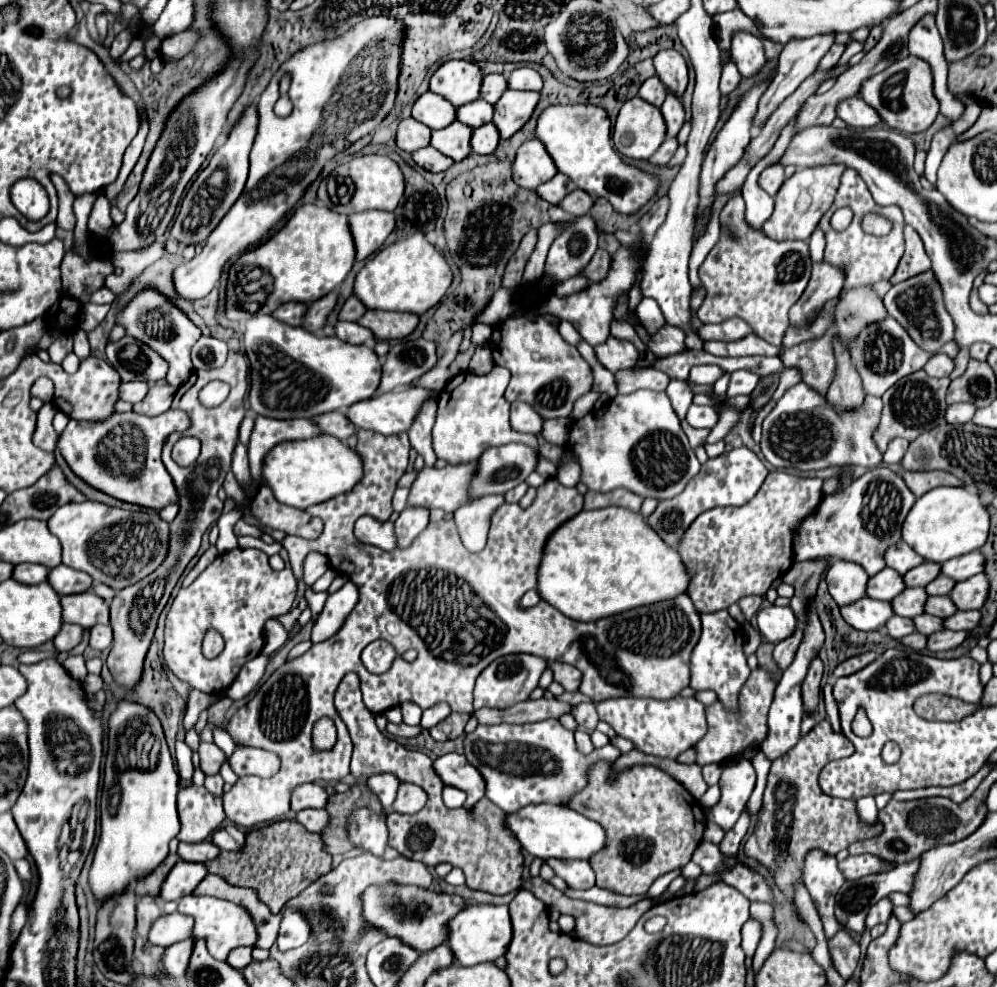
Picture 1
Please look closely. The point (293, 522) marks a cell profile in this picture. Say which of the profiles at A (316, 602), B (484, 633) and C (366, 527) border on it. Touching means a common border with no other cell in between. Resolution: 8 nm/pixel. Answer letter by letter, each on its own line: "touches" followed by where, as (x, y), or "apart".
A: apart
B: touches (309, 538)
C: apart

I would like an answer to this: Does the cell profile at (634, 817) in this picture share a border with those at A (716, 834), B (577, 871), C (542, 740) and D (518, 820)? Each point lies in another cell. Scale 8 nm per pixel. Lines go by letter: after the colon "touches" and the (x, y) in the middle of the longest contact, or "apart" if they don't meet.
A: touches (704, 829)
B: touches (593, 871)
C: touches (587, 777)
D: touches (592, 820)

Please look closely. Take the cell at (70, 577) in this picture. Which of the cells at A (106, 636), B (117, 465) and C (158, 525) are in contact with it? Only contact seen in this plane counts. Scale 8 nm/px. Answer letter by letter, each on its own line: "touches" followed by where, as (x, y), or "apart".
A: apart
B: apart
C: touches (79, 570)

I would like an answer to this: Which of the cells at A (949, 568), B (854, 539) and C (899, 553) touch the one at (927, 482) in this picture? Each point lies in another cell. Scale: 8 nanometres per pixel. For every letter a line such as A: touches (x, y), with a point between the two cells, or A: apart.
A: apart
B: touches (907, 484)
C: apart

